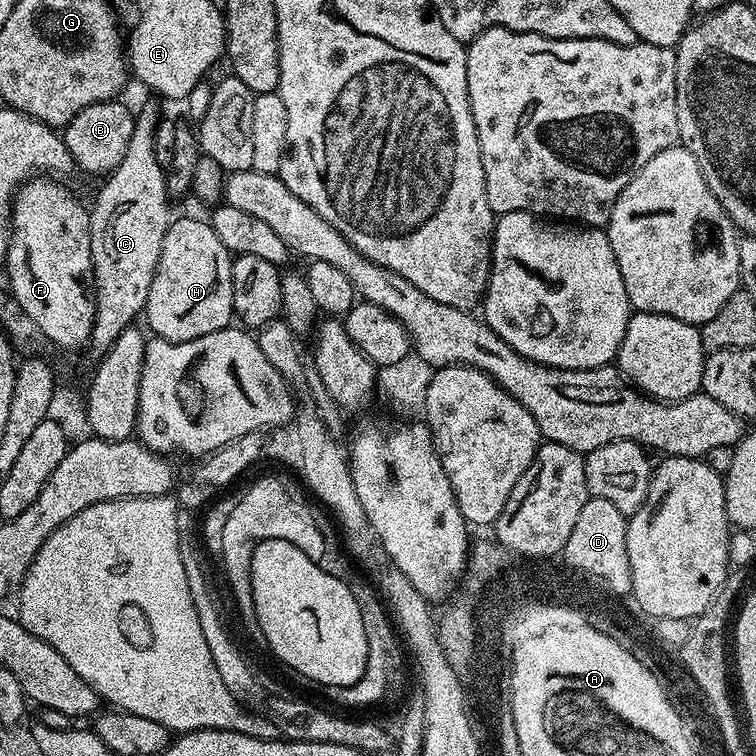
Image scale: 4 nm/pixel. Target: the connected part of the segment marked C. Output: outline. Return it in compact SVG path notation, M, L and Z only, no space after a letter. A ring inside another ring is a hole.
M152 108L135 113L134 134L122 162L103 181L96 201L90 204L90 250L96 293L96 317L90 348L103 354L114 346L122 330L133 327L146 306L150 282L162 254L162 238L170 223L166 168L154 155L158 117Z

